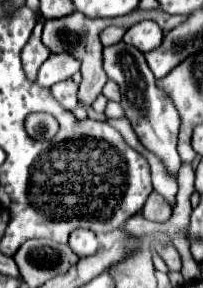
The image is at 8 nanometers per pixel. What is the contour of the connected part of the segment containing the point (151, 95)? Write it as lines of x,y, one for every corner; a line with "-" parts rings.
117,42
113,46
103,48
103,68
111,80
121,86
121,106
125,110
125,118
131,122
139,142
155,154
167,168
171,176
177,176
181,158
177,154
177,132
179,132
179,114
169,100
169,96
155,86
155,76
149,70
143,54
125,42

